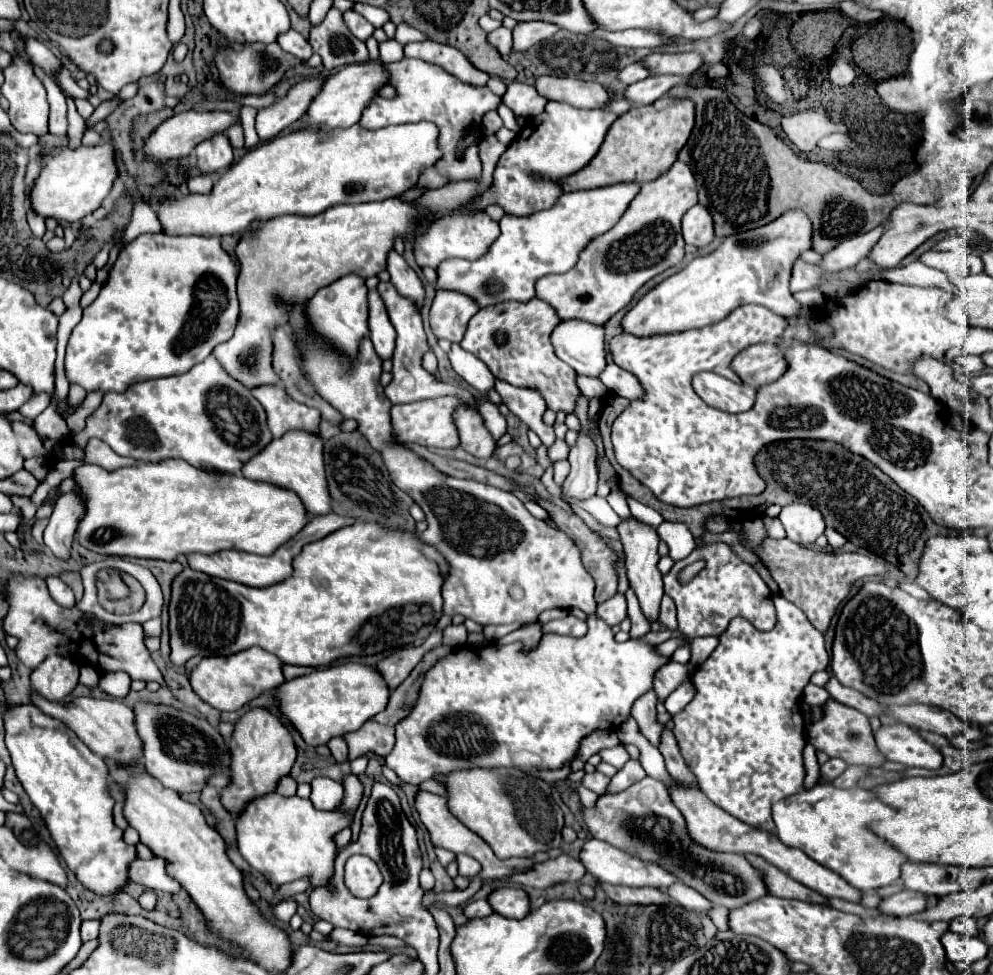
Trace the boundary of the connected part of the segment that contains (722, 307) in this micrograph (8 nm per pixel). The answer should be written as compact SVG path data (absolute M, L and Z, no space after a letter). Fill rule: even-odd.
M793 208L765 226L727 236L725 242L721 242L721 246L715 252L693 258L681 272L669 276L667 280L657 284L651 292L647 292L623 318L623 330L635 336L651 336L651 334L673 334L673 332L681 332L689 328L701 328L701 326L719 322L721 318L725 318L727 314L731 314L735 308L743 304L761 304L783 318L801 318L807 315L810 317L811 324L814 322L812 318L816 317L807 307L799 304L789 292L791 268L795 260L799 258L801 252L811 250L811 228L813 224L809 216L801 208Z

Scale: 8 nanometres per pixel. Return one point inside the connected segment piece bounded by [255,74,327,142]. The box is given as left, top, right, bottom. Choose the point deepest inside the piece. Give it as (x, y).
(270, 121)

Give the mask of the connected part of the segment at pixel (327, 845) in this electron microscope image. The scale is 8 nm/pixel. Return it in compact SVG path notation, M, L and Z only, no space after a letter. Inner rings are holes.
M277 792L249 800L235 818L239 852L257 872L261 872L275 886L313 874L313 888L329 884L337 852L333 834L351 824L353 814L347 814L345 810L315 810L311 800L299 796L285 798Z

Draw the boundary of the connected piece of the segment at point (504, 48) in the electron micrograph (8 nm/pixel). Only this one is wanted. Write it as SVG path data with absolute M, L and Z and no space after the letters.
M501 26L501 28L493 30L493 32L489 34L489 42L499 50L499 54L501 54L501 56L511 54L511 50L513 50L511 30L509 30L509 28L505 28L505 26Z

